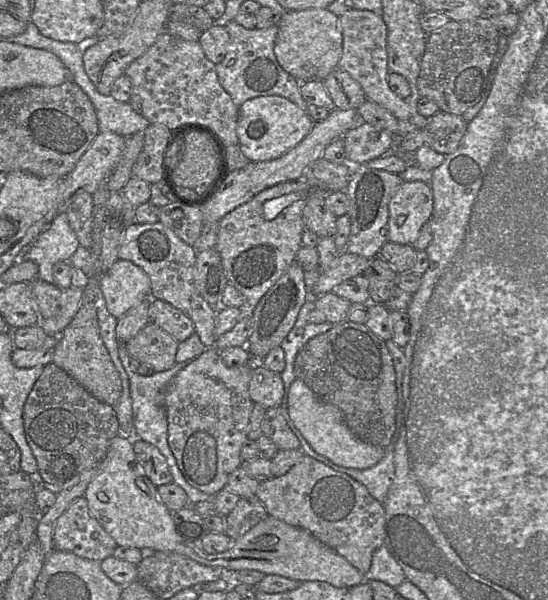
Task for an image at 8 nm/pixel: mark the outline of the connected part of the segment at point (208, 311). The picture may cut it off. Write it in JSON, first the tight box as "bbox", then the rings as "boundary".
{"bbox":[188,293,218,348],"boundary":[[[195,293],[190,302],[188,316],[192,320],[195,333],[198,334],[201,342],[206,348],[215,345],[215,324],[218,309],[210,306],[203,297]]]}

